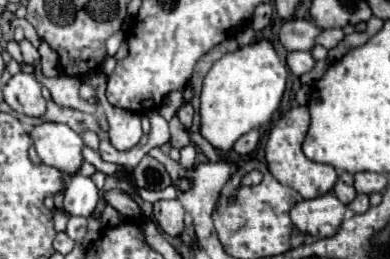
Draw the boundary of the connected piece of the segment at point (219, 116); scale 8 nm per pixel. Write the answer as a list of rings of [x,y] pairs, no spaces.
[[[265,38],[225,54],[217,60],[203,80],[201,90],[201,136],[217,150],[229,152],[245,132],[269,122],[279,108],[287,82],[287,66]]]

